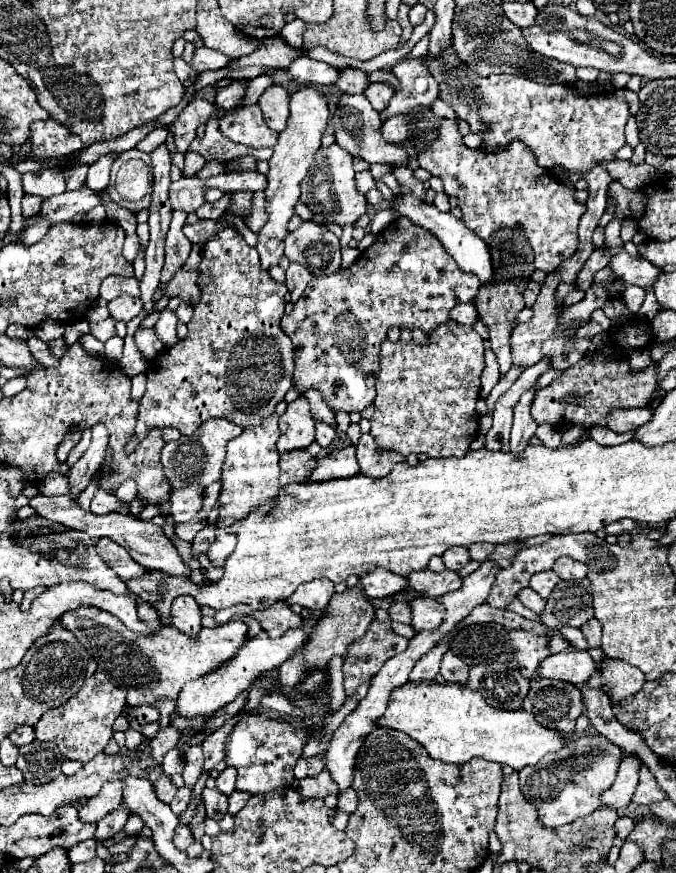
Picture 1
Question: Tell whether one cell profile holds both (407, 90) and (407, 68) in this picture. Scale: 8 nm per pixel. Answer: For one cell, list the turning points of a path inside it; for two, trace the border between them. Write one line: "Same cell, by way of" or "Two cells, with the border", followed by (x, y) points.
Same cell, by way of (407, 79)

